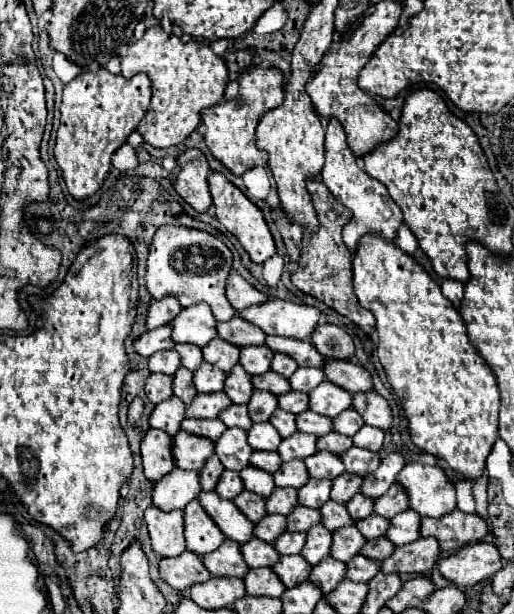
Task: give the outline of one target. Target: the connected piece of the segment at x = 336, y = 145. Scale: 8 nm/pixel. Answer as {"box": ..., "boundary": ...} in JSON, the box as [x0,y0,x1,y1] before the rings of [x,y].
{"box":[321,119,403,251],"boundary":[[[327,119],[325,125],[325,165],[321,171],[321,181],[327,185],[327,189],[335,195],[335,199],[345,205],[347,209],[353,211],[353,217],[345,223],[343,227],[343,241],[345,245],[353,251],[357,247],[357,241],[361,235],[369,233],[369,231],[377,231],[383,233],[385,239],[393,239],[397,227],[401,225],[403,217],[401,217],[401,209],[397,209],[395,201],[389,197],[387,187],[369,177],[357,163],[357,157],[351,153],[349,145],[347,145],[347,135],[343,125],[337,119]]]}

